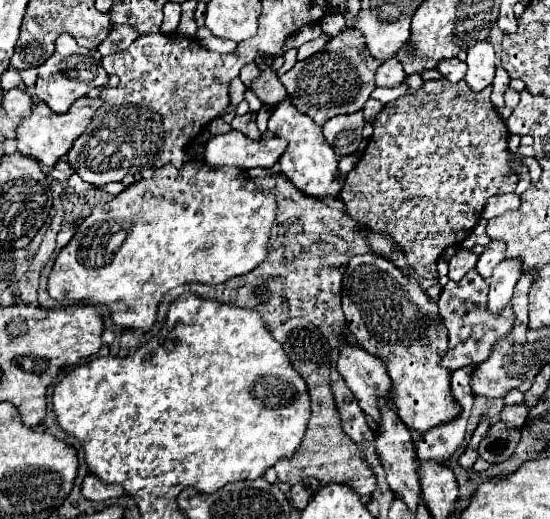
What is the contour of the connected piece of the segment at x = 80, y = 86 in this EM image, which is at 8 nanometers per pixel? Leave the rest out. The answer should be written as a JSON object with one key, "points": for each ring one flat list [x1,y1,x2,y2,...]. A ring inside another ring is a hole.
{"points":[[62,33,56,41,56,51,54,55,42,65,38,67,38,81,36,81,36,97,40,101,44,101,52,111,58,113,66,113,70,109,70,105,80,99,86,97,90,89,94,87,104,87,108,75,102,69,102,55,98,55,98,49,84,49,78,47,72,35]]}

